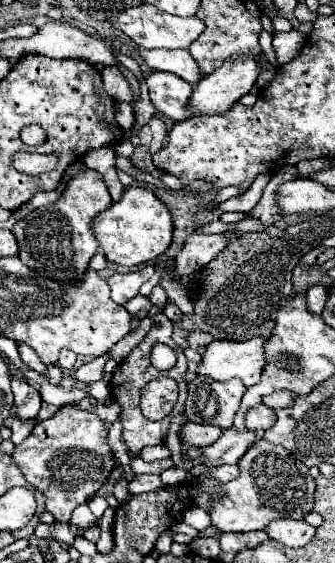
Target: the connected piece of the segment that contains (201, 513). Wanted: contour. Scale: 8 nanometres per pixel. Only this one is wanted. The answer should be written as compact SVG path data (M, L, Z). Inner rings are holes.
M200 507L188 509L188 513L182 515L182 521L188 523L188 525L192 525L198 531L204 531L204 529L210 527L210 515L204 509L200 509Z

